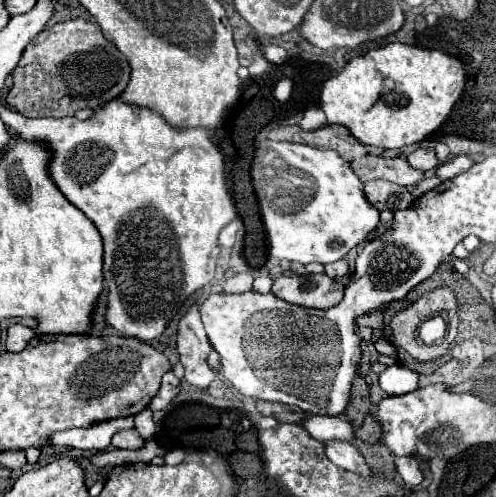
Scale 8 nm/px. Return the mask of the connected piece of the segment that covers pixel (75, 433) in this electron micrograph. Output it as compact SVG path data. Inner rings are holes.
M134 416L108 420L90 428L72 428L66 432L56 432L50 442L54 446L68 446L80 450L106 450L110 446L112 434L122 428L134 428Z

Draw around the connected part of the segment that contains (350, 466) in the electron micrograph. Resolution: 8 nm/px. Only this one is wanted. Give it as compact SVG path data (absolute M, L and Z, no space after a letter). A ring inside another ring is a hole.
M332 440L332 442L326 442L326 454L328 458L332 458L332 462L348 472L354 472L362 478L370 478L372 476L372 470L370 466L366 464L364 456L358 452L358 448L354 448L352 444L346 444L346 442L338 442L338 440Z

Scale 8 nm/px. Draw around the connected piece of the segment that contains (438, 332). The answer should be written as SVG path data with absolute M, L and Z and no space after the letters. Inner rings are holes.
M432 316L420 324L420 338L426 344L434 344L436 340L444 338L444 334L446 334L446 322L440 316Z

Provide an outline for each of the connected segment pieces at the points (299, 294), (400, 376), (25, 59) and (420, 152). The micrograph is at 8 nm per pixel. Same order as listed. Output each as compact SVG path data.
M326 274L280 276L274 280L272 294L306 308L332 308L344 296L344 286Z
M394 364L380 374L380 388L390 396L408 394L418 388L418 374L406 366Z
M76 18L76 20L54 24L52 28L42 30L24 48L24 54L22 54L20 62L16 64L12 78L14 78L14 84L6 98L8 106L16 108L20 114L24 114L28 118L44 118L44 116L64 118L64 116L74 116L74 112L80 108L96 110L96 108L104 106L106 102L110 102L112 98L120 96L130 80L130 66L128 66L128 60L124 58L124 54L120 54L120 50L116 50L116 46L112 46L112 42L108 42L104 38L104 34L96 22Z
M418 148L412 154L408 154L408 162L418 170L432 170L438 164L434 148Z

